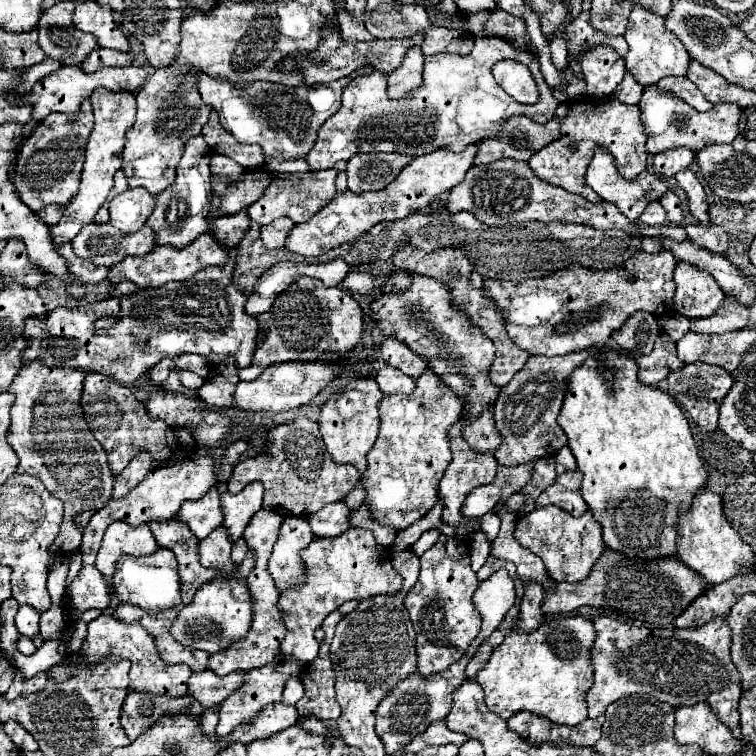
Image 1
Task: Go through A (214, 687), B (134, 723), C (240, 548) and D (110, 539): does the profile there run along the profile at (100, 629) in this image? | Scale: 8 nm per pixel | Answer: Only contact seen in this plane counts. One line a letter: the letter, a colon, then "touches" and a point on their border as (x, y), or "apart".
A: touches (187, 683)
B: touches (158, 696)
C: apart
D: apart

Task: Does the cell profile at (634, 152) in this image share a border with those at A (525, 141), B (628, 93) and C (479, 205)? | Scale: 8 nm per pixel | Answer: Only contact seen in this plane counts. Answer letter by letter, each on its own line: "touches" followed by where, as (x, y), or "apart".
A: touches (559, 131)
B: touches (622, 101)
C: touches (559, 186)

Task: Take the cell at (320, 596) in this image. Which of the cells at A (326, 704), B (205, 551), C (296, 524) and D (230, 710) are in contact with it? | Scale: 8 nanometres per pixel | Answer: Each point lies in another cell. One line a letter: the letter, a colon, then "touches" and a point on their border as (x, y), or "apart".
A: touches (314, 659)
B: apart
C: touches (305, 569)
D: touches (291, 657)

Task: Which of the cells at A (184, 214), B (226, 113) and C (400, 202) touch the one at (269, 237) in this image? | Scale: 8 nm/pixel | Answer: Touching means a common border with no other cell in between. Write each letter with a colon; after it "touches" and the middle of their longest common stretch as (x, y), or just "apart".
A: apart
B: apart
C: touches (287, 235)

